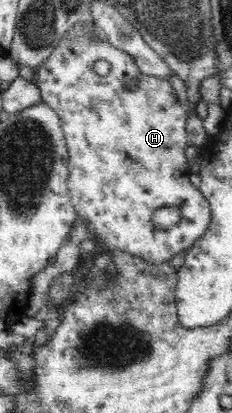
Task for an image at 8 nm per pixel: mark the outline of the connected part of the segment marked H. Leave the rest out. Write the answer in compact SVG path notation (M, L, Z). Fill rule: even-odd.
M84 22L74 24L65 33L34 79L42 102L46 102L61 120L68 152L69 193L77 215L89 225L90 237L98 241L104 251L122 250L144 261L164 263L189 250L206 233L212 217L206 197L191 183L193 175L186 158L189 115L168 80L144 75L130 54L114 48L96 25L94 30L98 34L92 36ZM100 60L112 66L108 75L102 77L94 71L96 61ZM133 80L138 81L138 89L125 89ZM162 207L180 210L181 220L176 226L158 228L152 222L152 215Z

